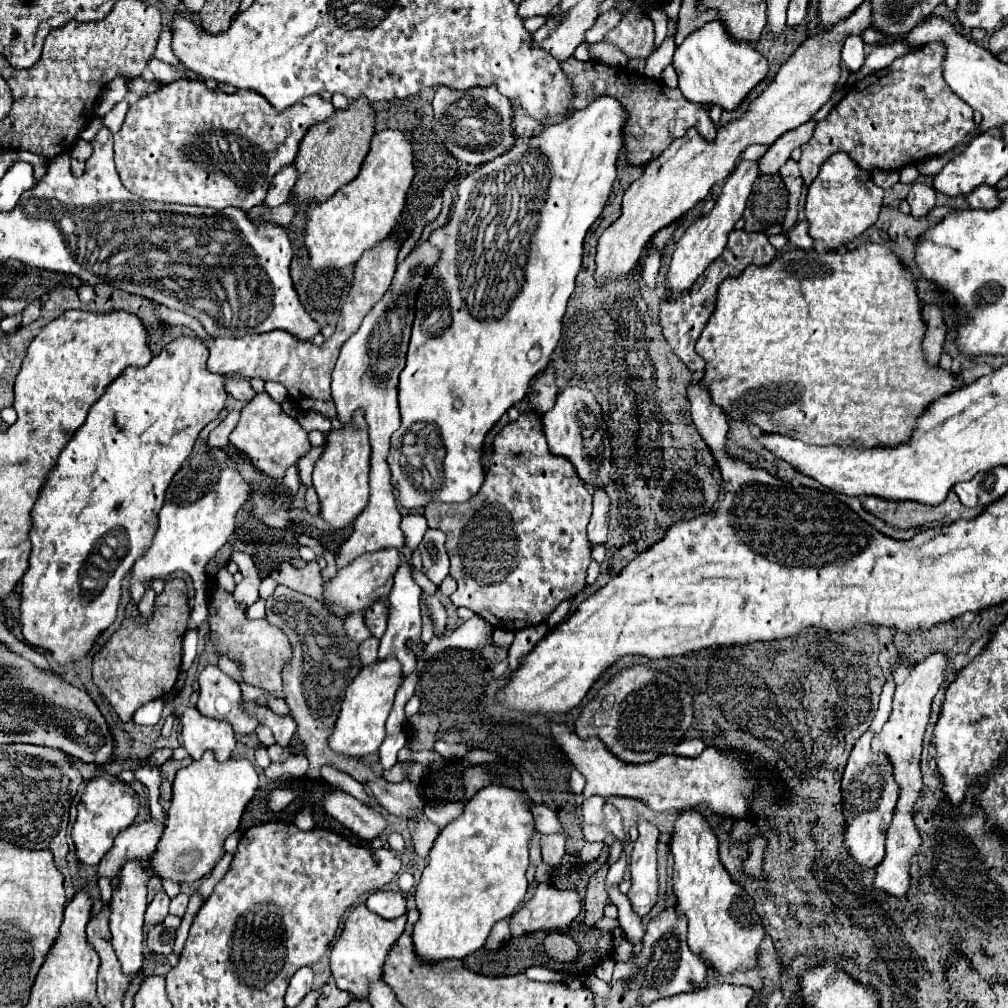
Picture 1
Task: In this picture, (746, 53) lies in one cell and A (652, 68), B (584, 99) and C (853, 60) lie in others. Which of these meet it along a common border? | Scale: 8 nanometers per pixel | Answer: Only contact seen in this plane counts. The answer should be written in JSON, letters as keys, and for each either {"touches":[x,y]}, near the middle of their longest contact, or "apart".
{"A":{"touches":[673,55]},"B":{"touches":[689,100]},"C":"apart"}

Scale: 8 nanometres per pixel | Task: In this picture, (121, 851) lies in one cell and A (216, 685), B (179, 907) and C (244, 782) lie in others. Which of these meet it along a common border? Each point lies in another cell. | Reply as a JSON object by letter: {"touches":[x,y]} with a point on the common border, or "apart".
{"A":"apart","B":"apart","C":{"touches":[157,842]}}

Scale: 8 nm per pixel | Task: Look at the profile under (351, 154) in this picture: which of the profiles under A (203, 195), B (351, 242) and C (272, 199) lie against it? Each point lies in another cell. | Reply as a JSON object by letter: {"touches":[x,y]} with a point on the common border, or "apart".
{"A":{"touches":[307,132]},"B":{"touches":[347,182]},"C":{"touches":[295,180]}}

